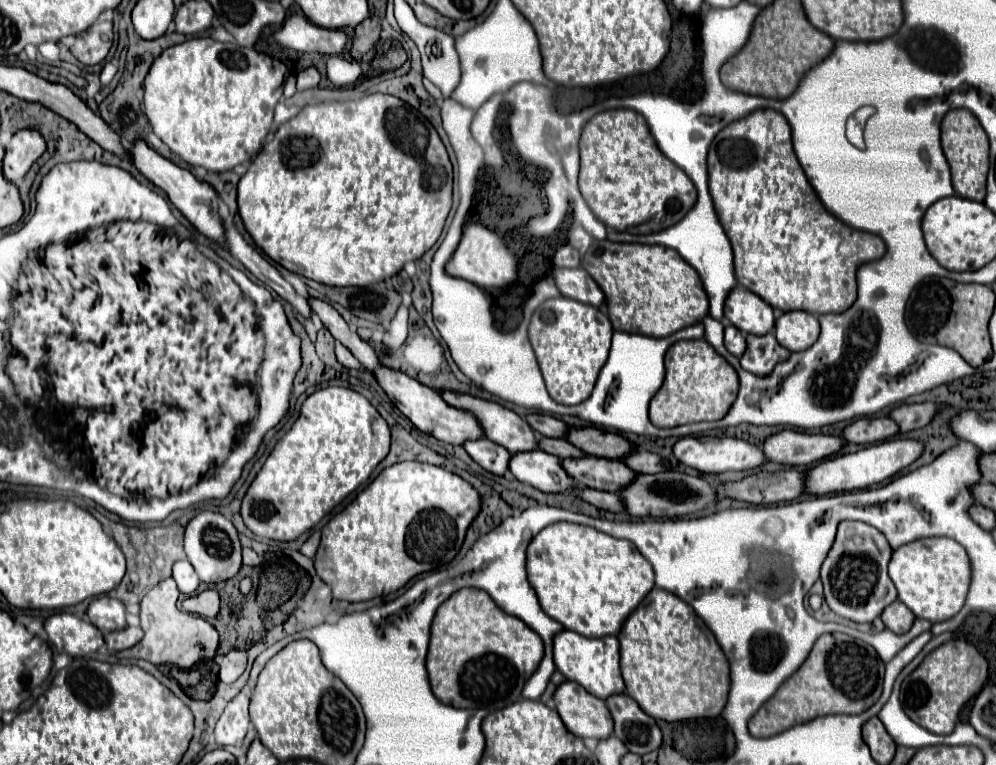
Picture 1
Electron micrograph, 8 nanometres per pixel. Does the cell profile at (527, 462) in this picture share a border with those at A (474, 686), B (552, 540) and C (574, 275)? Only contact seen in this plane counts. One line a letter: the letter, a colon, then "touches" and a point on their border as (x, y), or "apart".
A: apart
B: apart
C: apart

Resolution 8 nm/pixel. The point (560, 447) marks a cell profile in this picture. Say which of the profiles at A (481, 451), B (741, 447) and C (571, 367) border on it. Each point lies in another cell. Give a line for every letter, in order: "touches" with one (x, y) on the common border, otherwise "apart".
A: apart
B: apart
C: apart

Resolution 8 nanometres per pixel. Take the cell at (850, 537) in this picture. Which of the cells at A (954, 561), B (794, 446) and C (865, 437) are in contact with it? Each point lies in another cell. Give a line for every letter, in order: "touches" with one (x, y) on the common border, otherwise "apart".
A: touches (890, 577)
B: apart
C: apart

